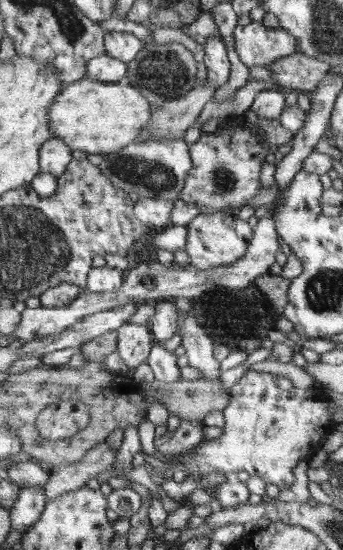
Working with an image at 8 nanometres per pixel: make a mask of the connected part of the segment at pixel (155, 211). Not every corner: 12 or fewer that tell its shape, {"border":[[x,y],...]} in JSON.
{"border":[[140,198],[134,213],[148,229],[172,225],[174,202]]}

